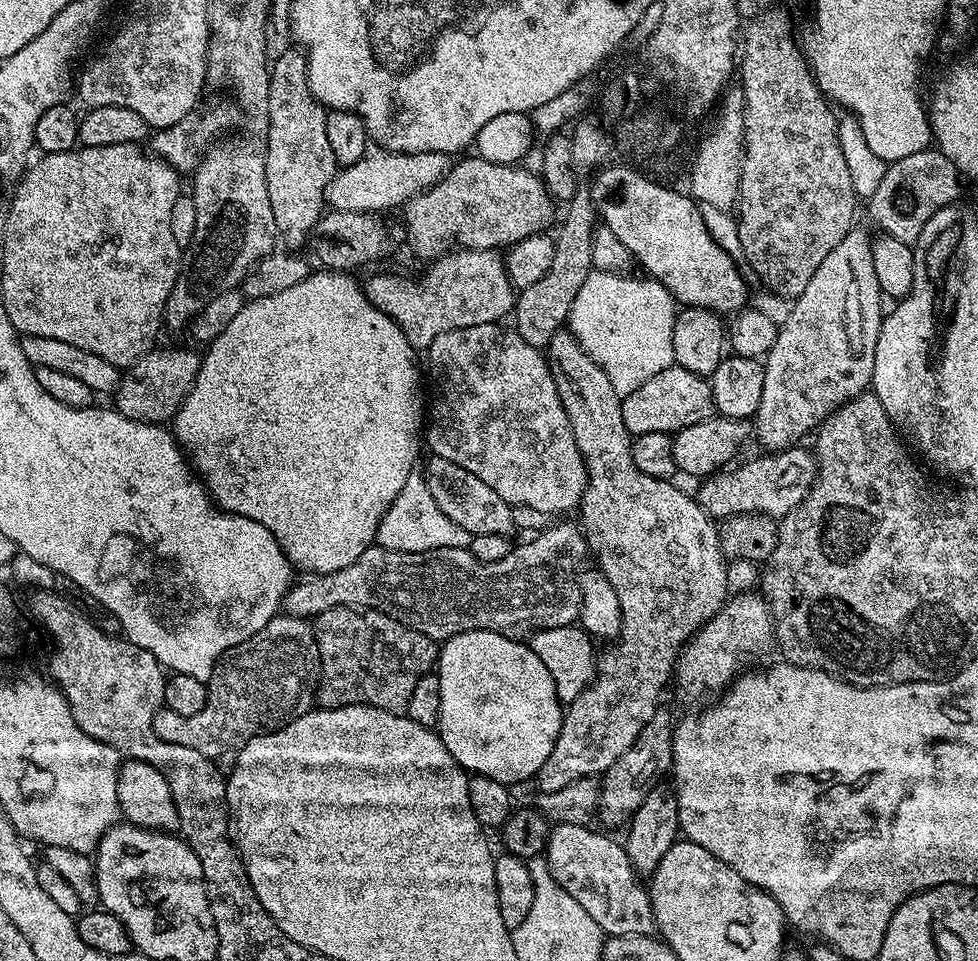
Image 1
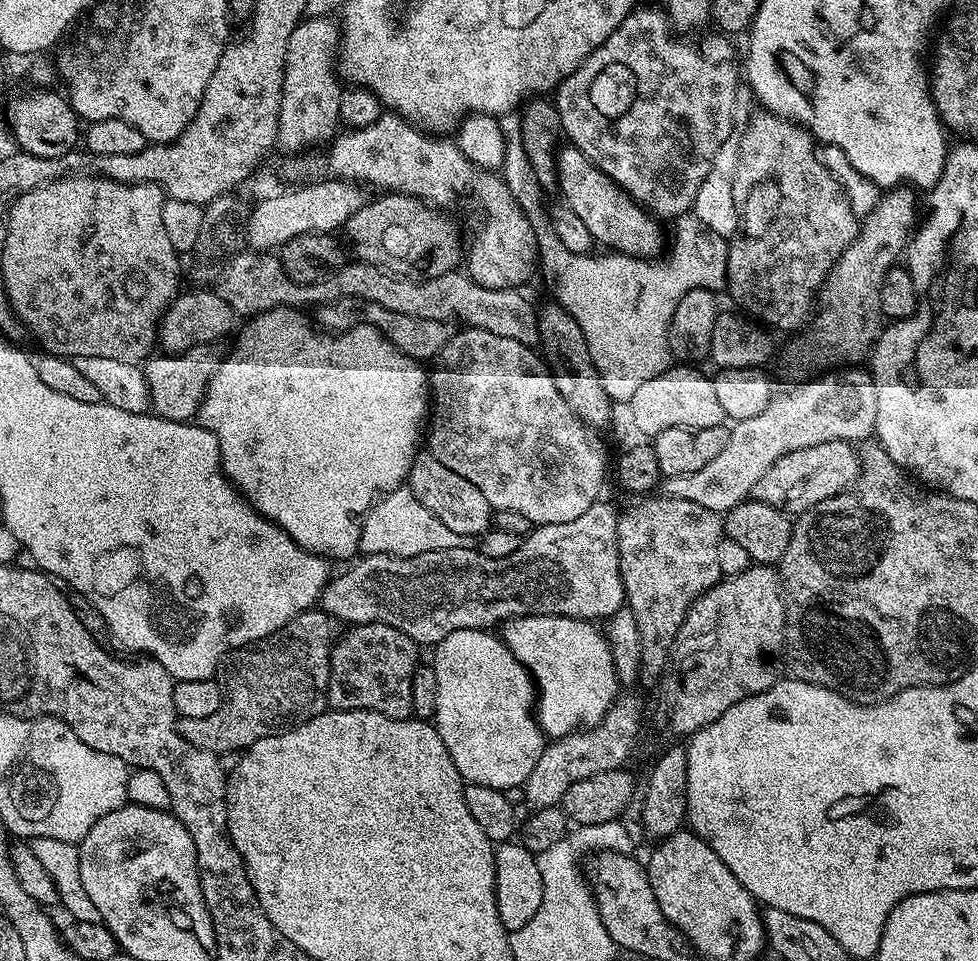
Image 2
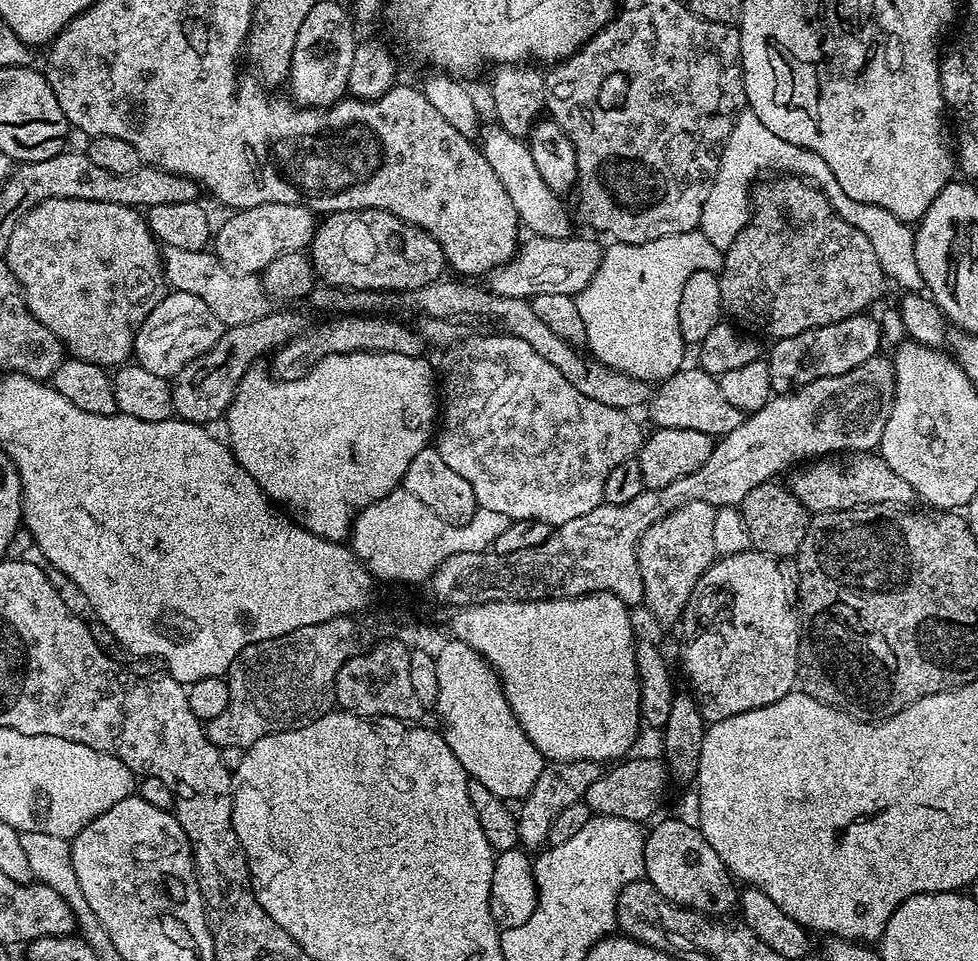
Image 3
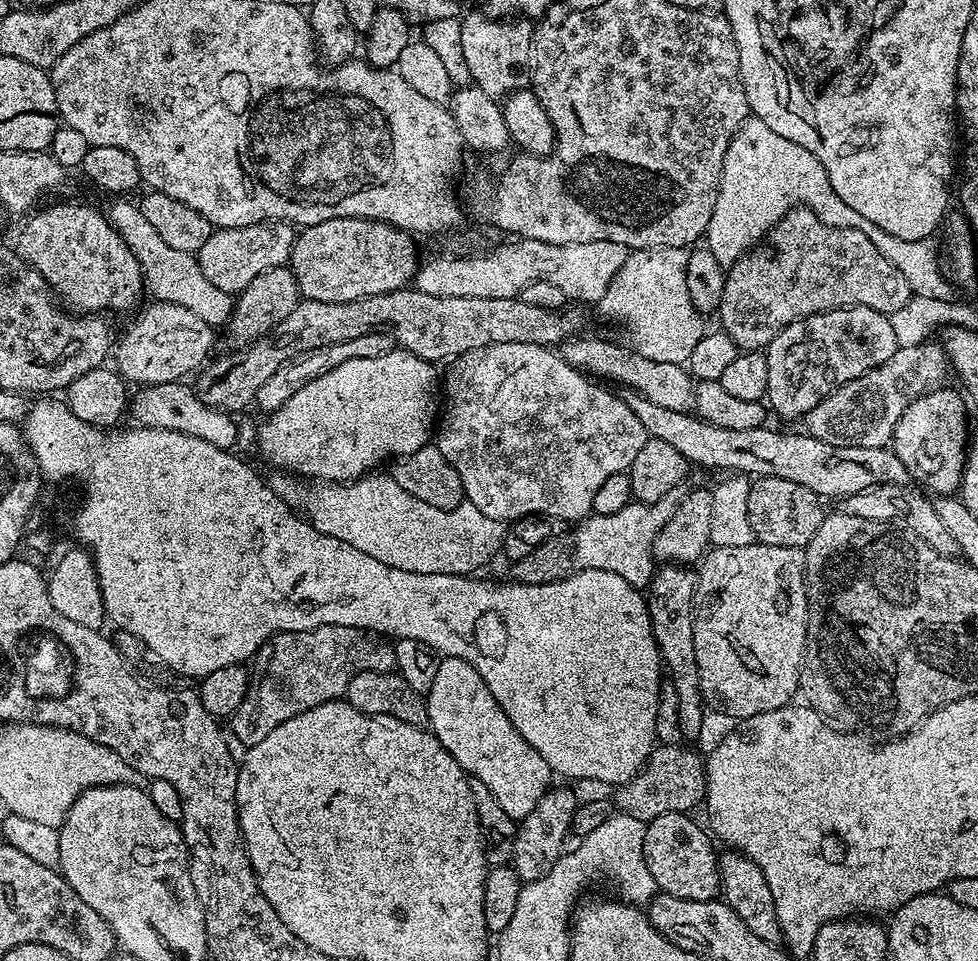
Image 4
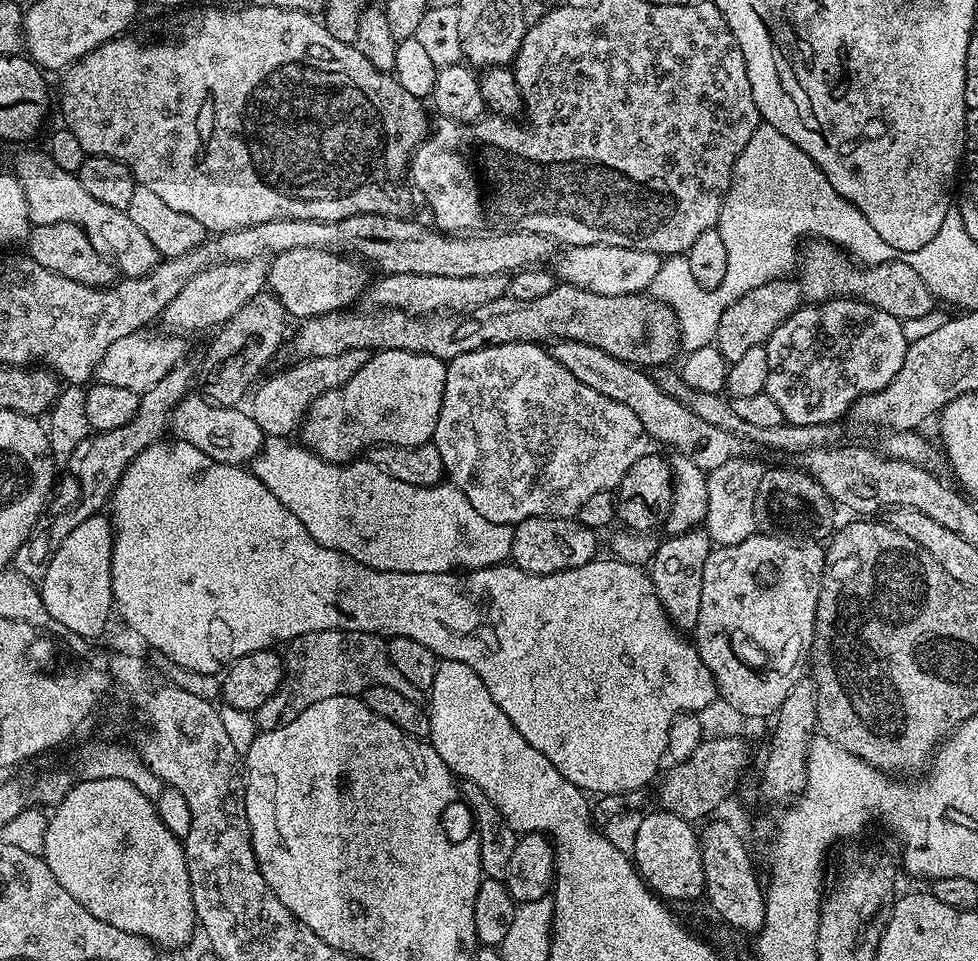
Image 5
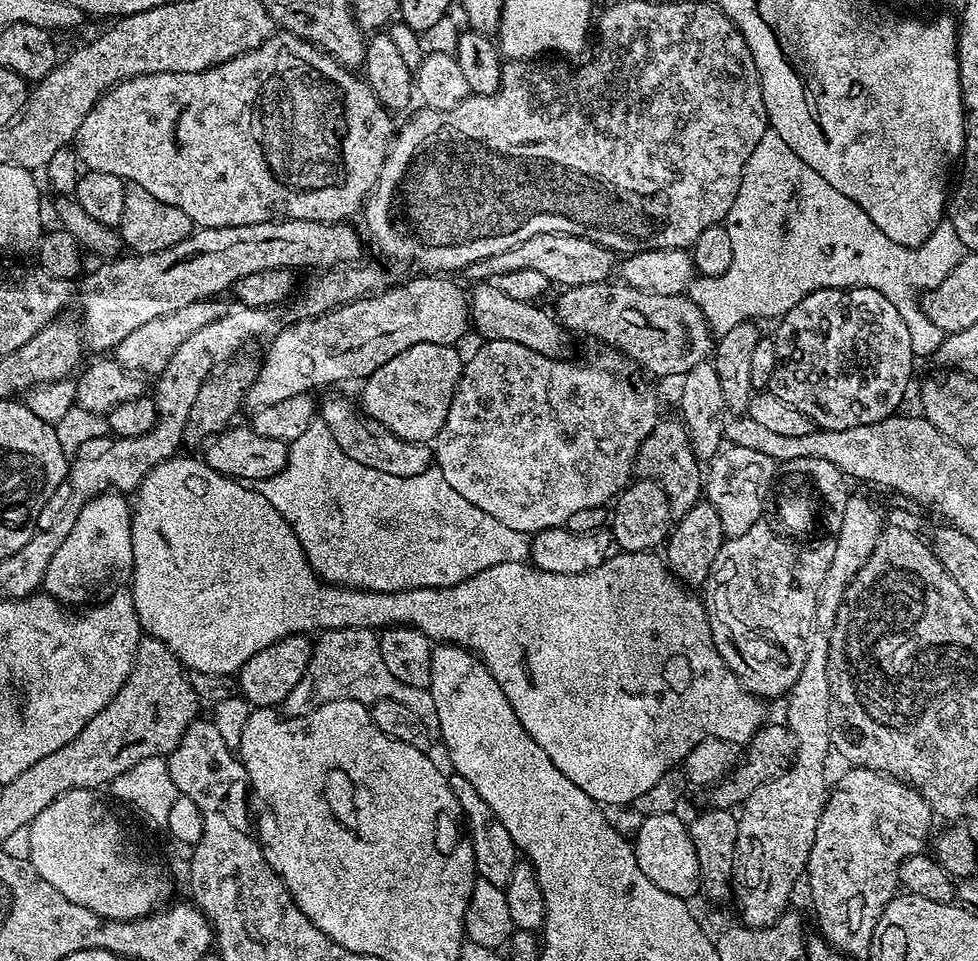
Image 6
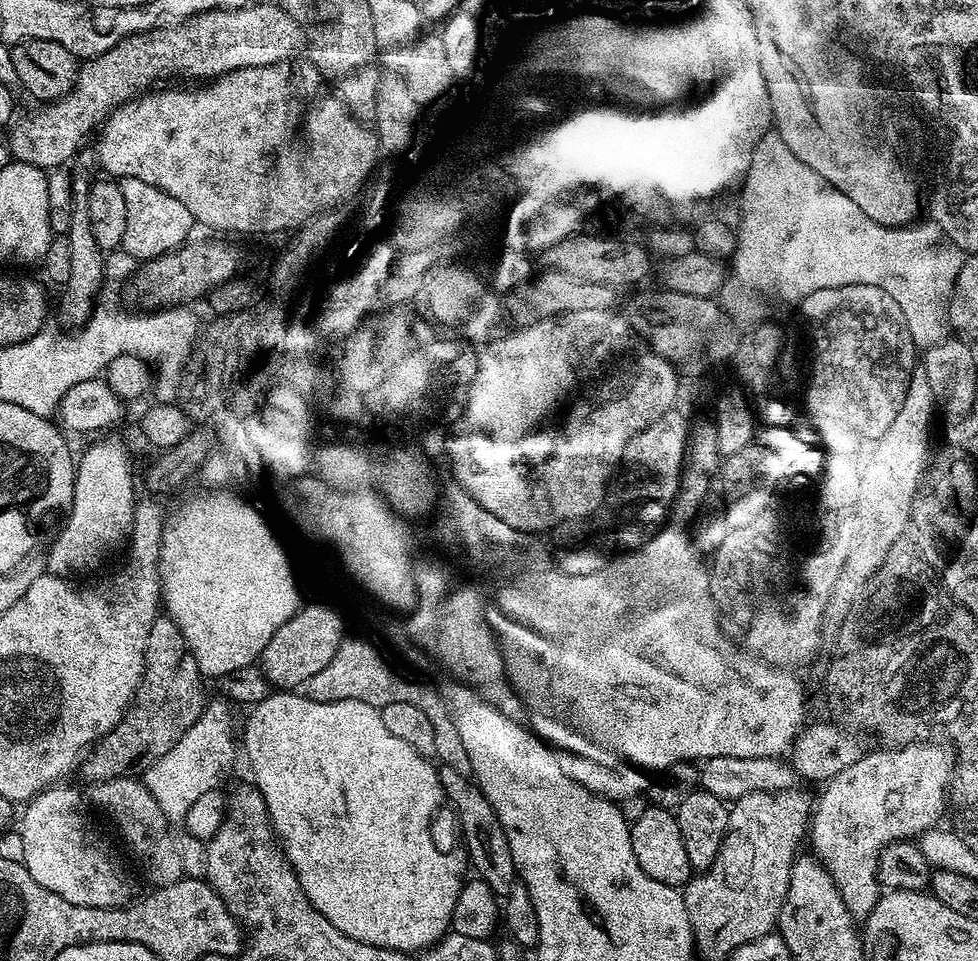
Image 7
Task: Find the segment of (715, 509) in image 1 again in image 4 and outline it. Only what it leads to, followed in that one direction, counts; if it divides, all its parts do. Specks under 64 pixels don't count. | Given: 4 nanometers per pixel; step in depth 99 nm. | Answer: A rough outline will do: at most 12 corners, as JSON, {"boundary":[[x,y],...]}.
{"boundary":[[879,484],[843,497],[848,516],[902,522],[938,554],[959,557],[958,542],[923,491]]}

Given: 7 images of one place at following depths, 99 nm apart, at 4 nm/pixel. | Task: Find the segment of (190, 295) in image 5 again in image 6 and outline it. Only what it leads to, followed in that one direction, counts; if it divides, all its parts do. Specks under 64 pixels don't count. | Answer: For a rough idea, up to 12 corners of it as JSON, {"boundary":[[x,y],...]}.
{"boundary":[[195,300],[138,326],[114,349],[130,372],[159,374],[186,338],[224,316]]}

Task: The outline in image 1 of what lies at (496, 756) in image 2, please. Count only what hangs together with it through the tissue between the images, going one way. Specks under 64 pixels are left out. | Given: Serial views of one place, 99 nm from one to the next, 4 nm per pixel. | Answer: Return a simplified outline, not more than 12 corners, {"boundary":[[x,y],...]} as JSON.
{"boundary":[[443,641],[438,731],[509,786],[550,758],[565,709],[527,643]]}

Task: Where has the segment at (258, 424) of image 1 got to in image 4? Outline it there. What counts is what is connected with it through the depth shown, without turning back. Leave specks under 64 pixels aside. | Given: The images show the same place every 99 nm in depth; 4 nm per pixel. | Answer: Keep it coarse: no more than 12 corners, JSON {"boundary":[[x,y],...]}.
{"boundary":[[354,358],[267,417],[260,452],[351,482],[433,439],[438,372]]}

